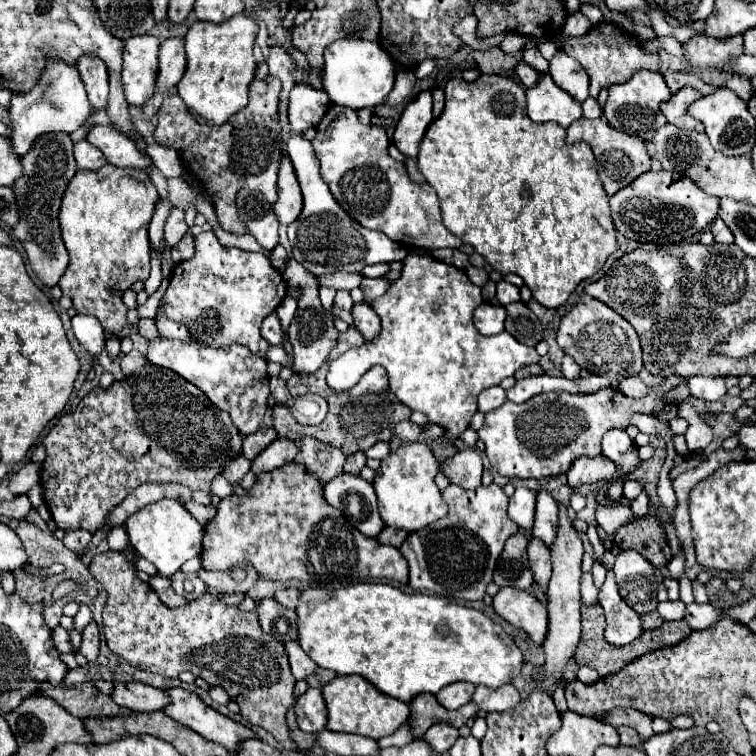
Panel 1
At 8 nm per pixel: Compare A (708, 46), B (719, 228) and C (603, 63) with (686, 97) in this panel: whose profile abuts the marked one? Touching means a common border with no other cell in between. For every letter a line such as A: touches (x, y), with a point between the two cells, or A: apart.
A: apart
B: apart
C: apart

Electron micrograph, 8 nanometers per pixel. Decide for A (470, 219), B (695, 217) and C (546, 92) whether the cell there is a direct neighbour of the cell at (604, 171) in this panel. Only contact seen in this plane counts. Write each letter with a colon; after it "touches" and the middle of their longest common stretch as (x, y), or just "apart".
A: touches (594, 157)
B: touches (630, 183)
C: touches (574, 122)

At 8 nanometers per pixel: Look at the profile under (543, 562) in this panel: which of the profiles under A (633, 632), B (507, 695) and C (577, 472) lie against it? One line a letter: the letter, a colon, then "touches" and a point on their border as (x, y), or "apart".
A: apart
B: apart
C: apart

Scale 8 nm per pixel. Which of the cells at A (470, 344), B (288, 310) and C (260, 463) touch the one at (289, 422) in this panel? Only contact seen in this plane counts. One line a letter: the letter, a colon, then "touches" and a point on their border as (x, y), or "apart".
A: touches (361, 377)
B: apart
C: touches (287, 437)

